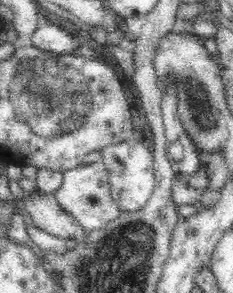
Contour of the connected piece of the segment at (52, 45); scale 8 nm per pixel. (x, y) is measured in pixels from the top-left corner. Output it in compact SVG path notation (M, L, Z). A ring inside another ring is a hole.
M46 23L37 28L32 34L30 46L35 49L38 56L43 56L47 52L59 54L70 54L80 46L78 36L56 26L56 24Z

